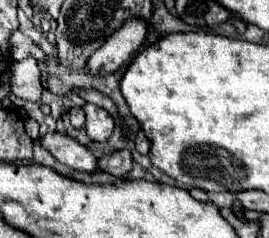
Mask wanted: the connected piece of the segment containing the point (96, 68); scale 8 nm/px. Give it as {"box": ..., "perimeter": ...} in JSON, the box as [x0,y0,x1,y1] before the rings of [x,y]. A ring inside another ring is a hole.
{"box":[88,18,148,74],"perimeter":[[[142,18],[126,20],[90,58],[88,68],[94,74],[108,74],[126,66],[144,46],[148,24]]]}

